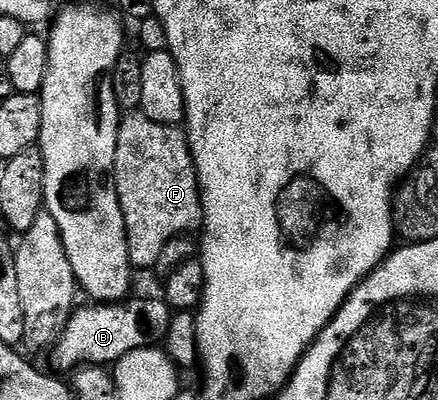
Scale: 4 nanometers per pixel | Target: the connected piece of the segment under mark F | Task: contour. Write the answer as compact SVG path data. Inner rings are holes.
M139 110L129 111L120 121L112 177L126 222L133 269L152 270L171 239L195 233L195 228L197 231L203 225L204 207L200 201L196 163L183 127L154 122L154 118L146 118Z

